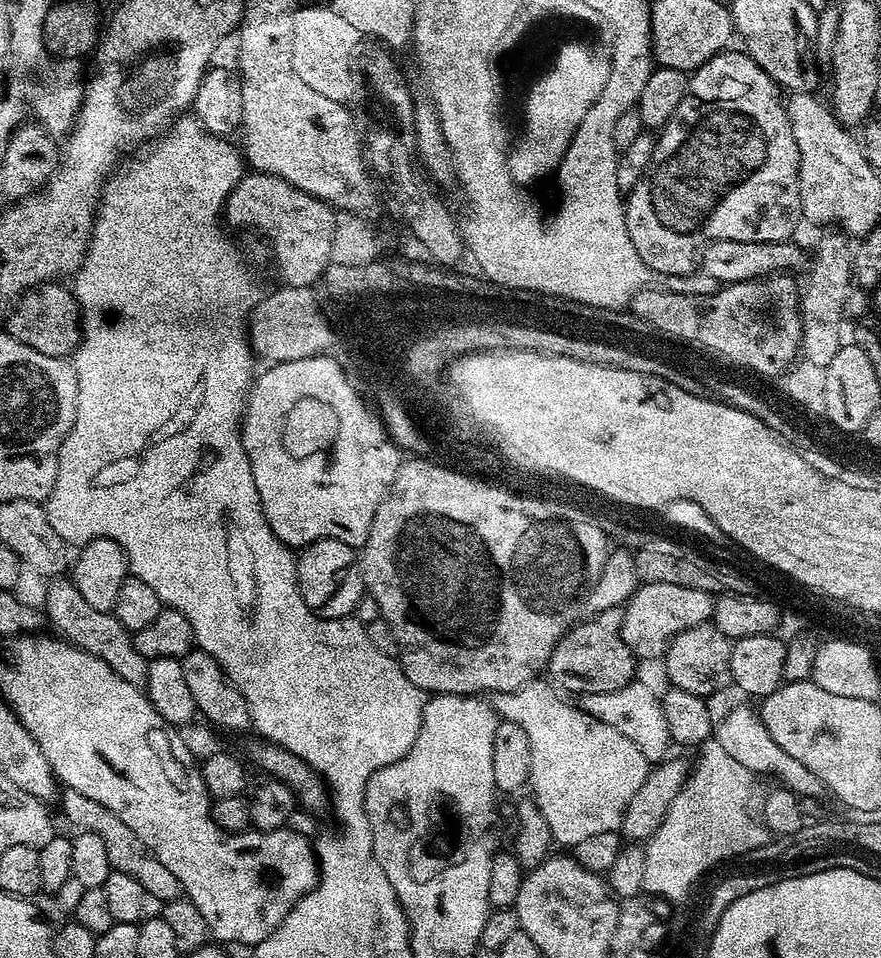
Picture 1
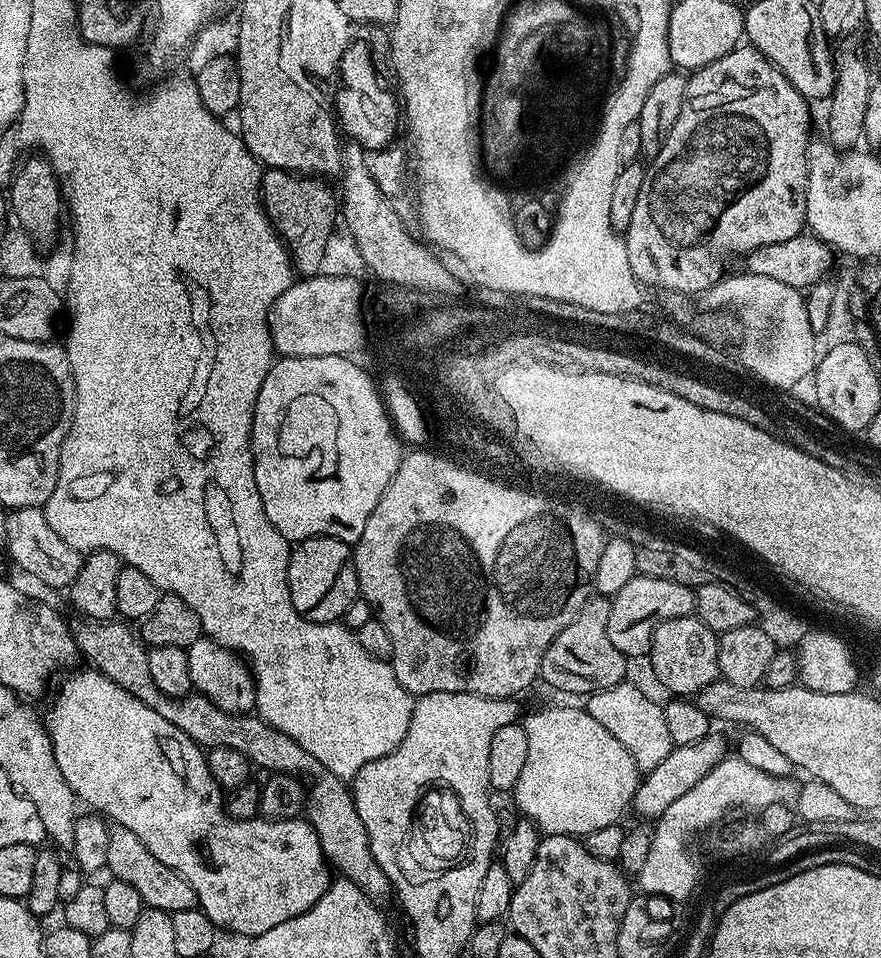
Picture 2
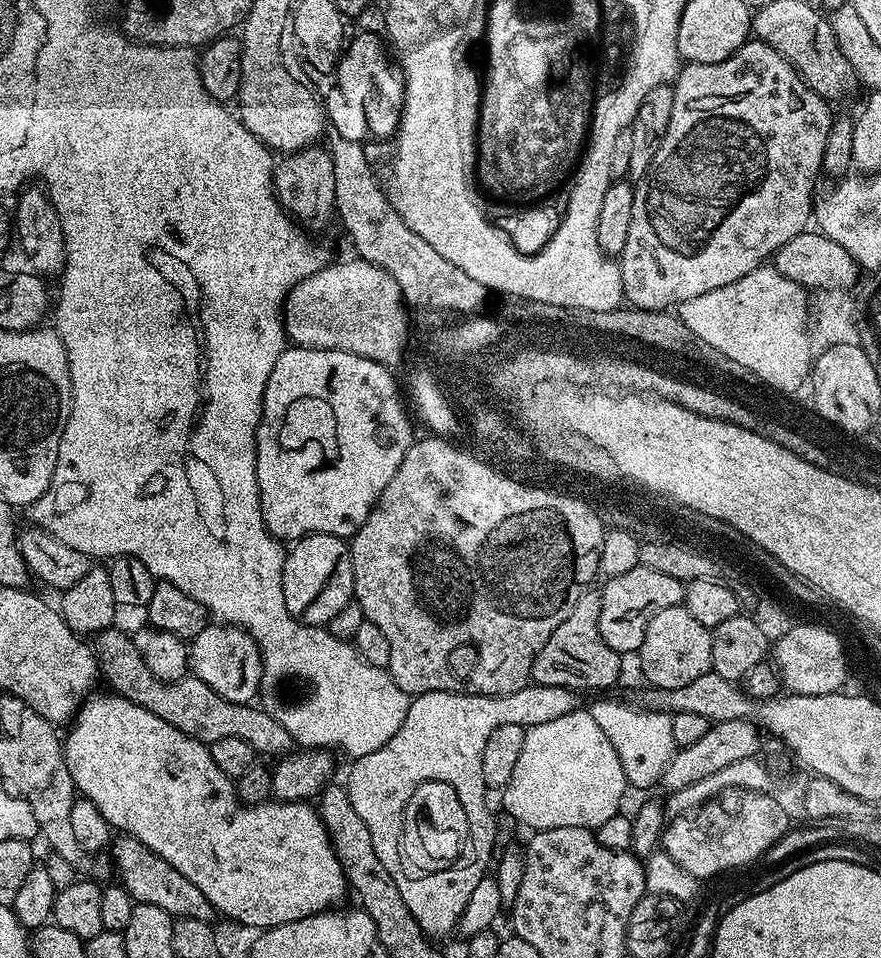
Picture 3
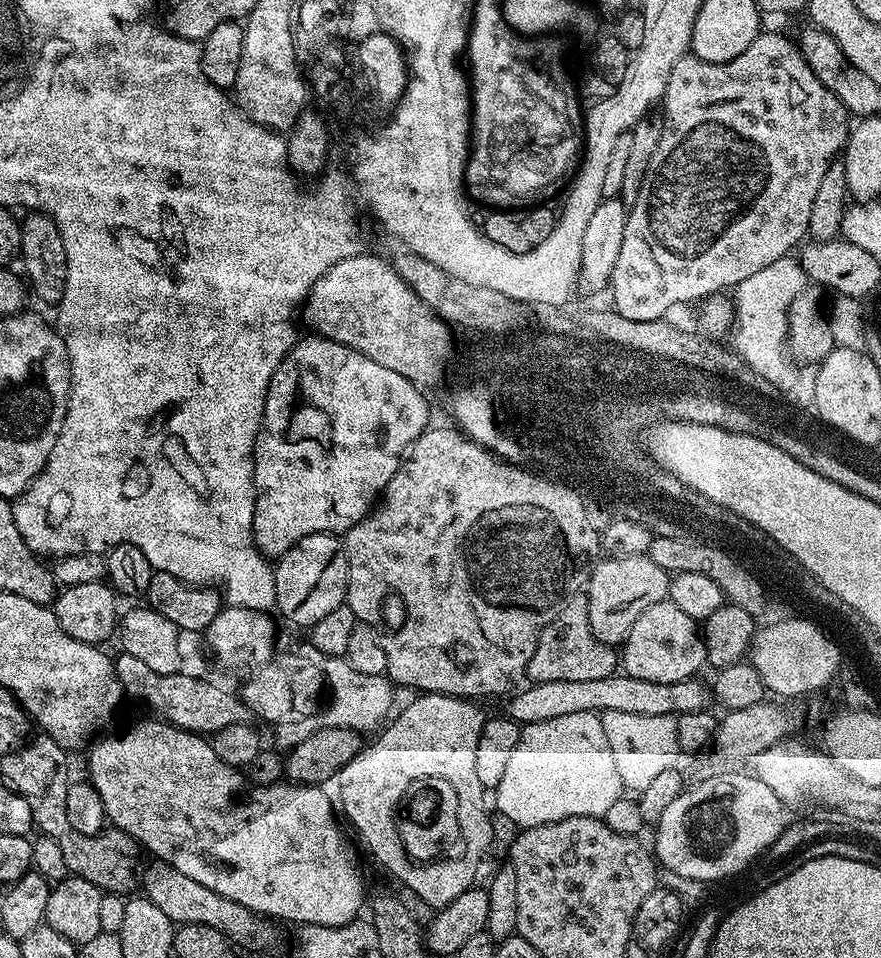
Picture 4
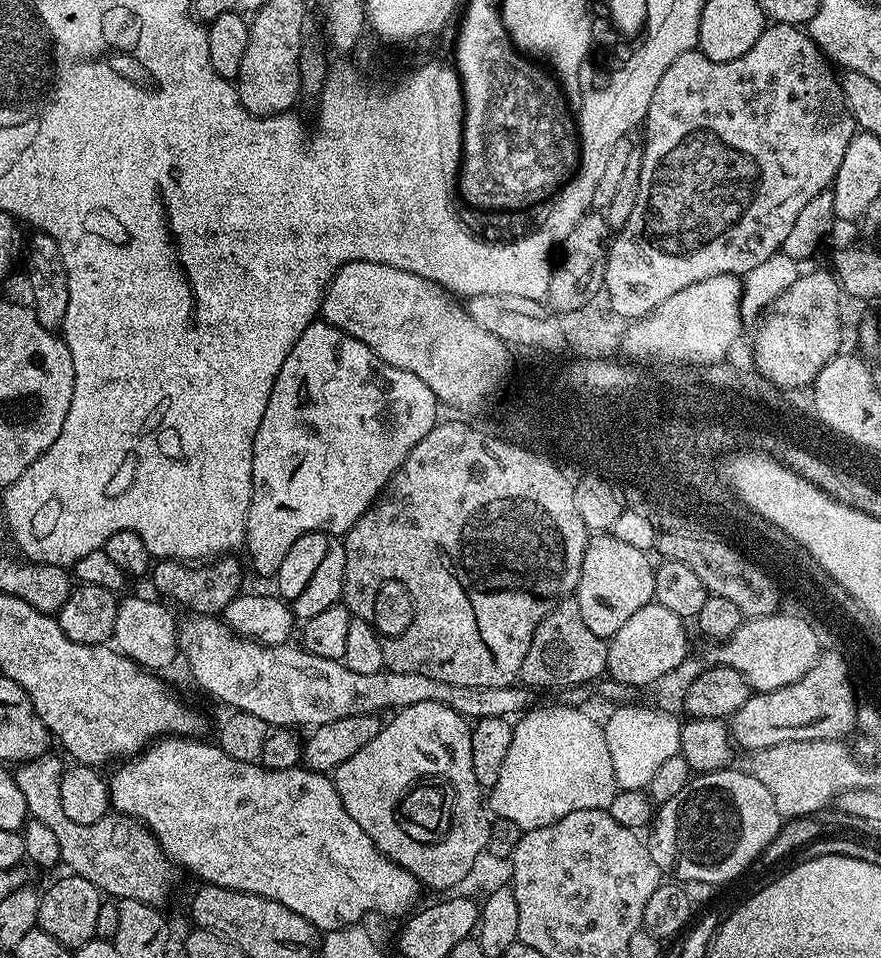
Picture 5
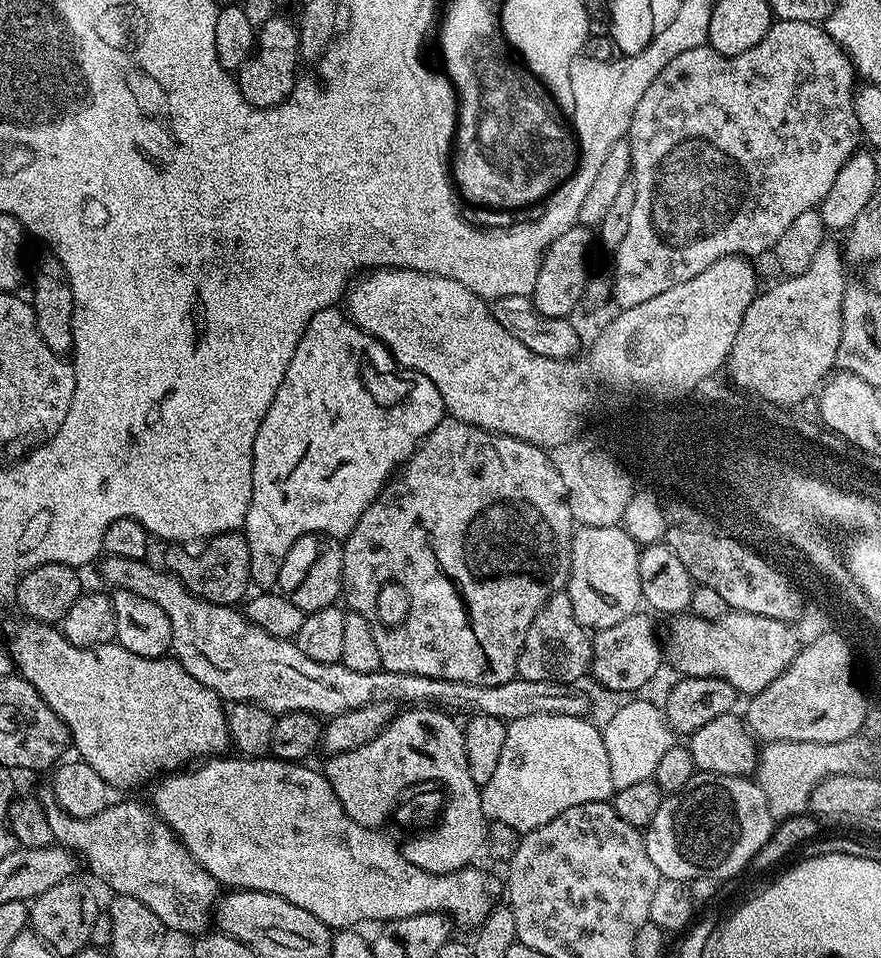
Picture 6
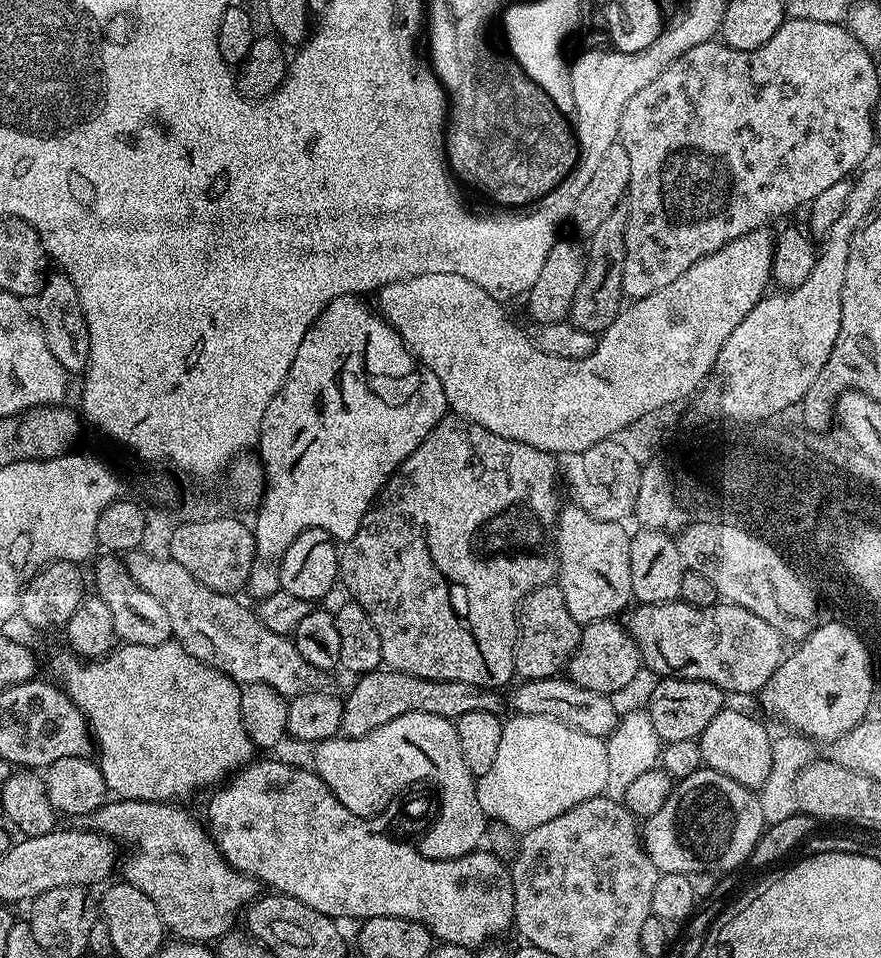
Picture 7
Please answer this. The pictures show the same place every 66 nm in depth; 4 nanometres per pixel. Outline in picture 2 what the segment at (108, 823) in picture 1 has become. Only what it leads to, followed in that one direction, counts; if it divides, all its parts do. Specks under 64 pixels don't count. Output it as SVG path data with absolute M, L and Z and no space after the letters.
M112 824L108 833L110 843L106 849L107 871L112 871L111 875L115 879L130 882L130 886L134 886L138 894L142 894L142 902L145 906L157 908L169 914L197 907L194 886L190 886L190 882L186 882L182 874L166 866L166 862L158 862L158 858L154 858L154 854L150 854L150 850L146 850L144 843L133 832L126 830L126 826Z

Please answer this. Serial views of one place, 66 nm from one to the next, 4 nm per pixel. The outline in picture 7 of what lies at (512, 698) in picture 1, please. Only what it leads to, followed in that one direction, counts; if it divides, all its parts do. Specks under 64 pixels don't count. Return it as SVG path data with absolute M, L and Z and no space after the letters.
M512 714L509 717L504 720L502 743L498 745L498 755L495 756L494 763L490 766L490 770L486 770L486 774L478 777L476 782L478 806L482 806L484 815L489 821L504 822L515 832L523 834L534 830L534 826L542 826L542 822L550 822L550 818L558 818L558 814L604 792L608 777L606 770L608 746L601 737L591 736L582 730L566 726L554 718L519 714Z

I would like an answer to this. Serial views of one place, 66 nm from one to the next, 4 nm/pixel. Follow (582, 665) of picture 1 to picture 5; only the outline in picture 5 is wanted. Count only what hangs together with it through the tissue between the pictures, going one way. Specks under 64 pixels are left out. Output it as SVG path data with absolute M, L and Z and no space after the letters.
M574 598L559 601L542 618L534 638L530 638L530 650L522 658L519 683L529 689L535 688L574 688L588 686L599 681L608 671L608 645L605 637L593 634L582 618L582 610Z

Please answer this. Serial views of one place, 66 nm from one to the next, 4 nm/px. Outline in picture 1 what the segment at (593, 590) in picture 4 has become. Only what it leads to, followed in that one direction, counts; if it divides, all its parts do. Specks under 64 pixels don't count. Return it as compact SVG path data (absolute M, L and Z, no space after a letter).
M670 582L641 583L622 608L622 642L626 642L632 655L641 661L663 657L668 643L682 634L682 630L711 621L713 603L713 593L702 589L674 586Z

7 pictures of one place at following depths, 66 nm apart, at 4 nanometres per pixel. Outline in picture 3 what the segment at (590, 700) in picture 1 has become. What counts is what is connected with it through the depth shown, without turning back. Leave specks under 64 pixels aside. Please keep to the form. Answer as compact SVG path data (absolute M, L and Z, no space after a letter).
M596 700L590 705L590 711L602 734L610 738L610 746L614 746L622 762L629 785L633 789L655 785L666 770L673 752L677 751L674 733L670 730L671 715L666 712L649 712L639 706L631 708L620 700Z

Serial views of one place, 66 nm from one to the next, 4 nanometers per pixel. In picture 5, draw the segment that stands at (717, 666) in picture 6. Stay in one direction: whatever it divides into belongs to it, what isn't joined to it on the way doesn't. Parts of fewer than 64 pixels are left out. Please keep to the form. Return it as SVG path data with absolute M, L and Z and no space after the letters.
M800 614L751 617L741 623L740 628L734 630L734 634L727 640L715 645L715 663L738 670L746 678L749 689L756 692L769 692L790 686L807 674L822 655L817 629L807 623L809 621Z

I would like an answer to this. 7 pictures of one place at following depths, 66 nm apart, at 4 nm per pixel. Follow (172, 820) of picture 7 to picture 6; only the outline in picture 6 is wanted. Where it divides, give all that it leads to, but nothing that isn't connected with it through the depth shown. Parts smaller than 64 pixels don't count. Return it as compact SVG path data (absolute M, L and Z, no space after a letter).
M44 786L44 789L38 792L38 799L44 808L46 822L50 822L50 830L54 830L55 843L76 853L83 863L85 860L89 870L109 888L109 893L138 898L138 902L146 902L146 906L150 906L150 910L158 914L158 918L169 933L203 934L209 931L214 920L216 901L222 895L222 885L188 853L172 827L162 817L157 816L147 803L135 804L132 800L121 799L106 810L102 810L102 814L90 818L78 818L66 814L66 810L58 806L51 787Z

